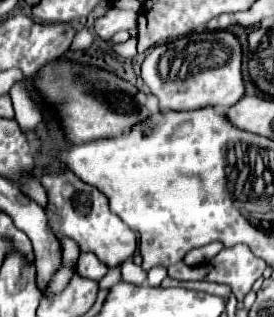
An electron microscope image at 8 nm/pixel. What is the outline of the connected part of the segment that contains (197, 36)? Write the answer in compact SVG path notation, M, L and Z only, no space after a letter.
M200 31L154 47L142 63L142 79L158 97L162 111L192 111L202 107L230 109L244 93L242 45L232 31Z

